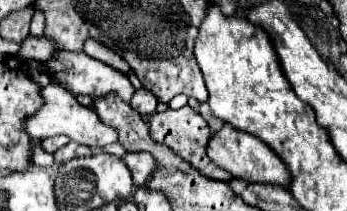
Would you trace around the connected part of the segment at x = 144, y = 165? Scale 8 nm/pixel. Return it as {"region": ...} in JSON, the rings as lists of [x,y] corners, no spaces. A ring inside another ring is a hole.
{"region":[[[132,152],[132,154],[126,154],[124,162],[126,162],[126,166],[132,172],[134,186],[138,186],[138,188],[146,186],[146,182],[156,172],[156,162],[152,160],[150,152]]]}

